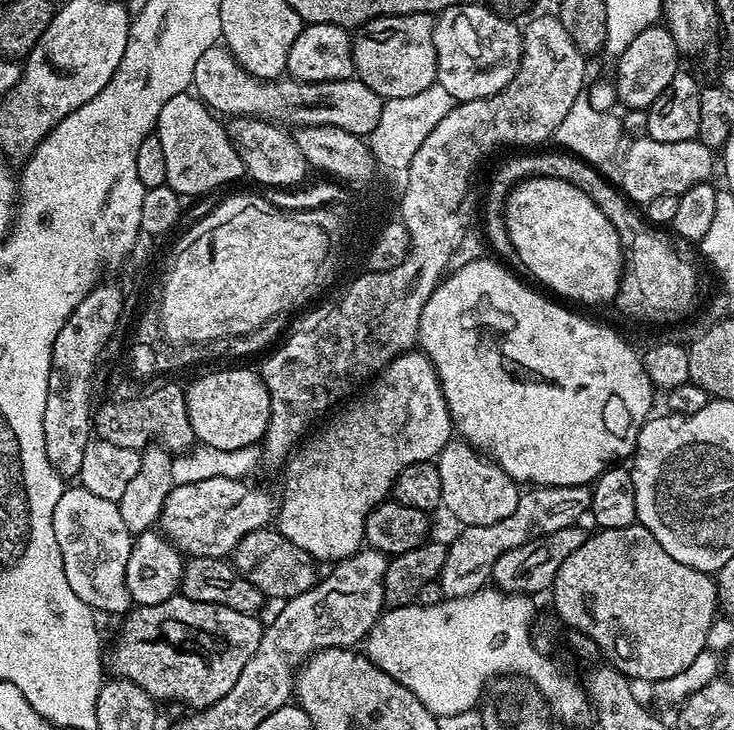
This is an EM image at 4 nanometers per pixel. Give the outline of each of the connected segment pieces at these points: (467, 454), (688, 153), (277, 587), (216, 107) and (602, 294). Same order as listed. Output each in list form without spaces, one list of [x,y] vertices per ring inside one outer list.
[[[453,438],[441,450],[434,463],[438,466],[438,475],[442,478],[442,508],[448,511],[461,525],[490,526],[502,522],[518,506],[521,485],[506,475],[494,461],[482,452],[477,452],[466,441]]]
[[[647,138],[634,140],[624,156],[624,169],[620,172],[619,183],[624,195],[637,206],[645,206],[658,195],[679,196],[695,184],[707,184],[713,179],[713,149],[697,139],[686,142],[654,142]]]
[[[267,528],[251,531],[235,548],[232,563],[236,569],[261,590],[267,599],[282,602],[300,595],[313,587],[318,580],[316,561],[310,554],[300,550],[277,529]]]
[[[222,46],[206,50],[195,63],[193,91],[215,113],[225,116],[249,116],[288,128],[306,125],[330,125],[361,138],[378,126],[385,101],[359,78],[326,83],[302,83],[281,78],[260,80],[252,76]]]
[[[562,178],[521,180],[504,201],[504,222],[506,239],[512,243],[517,258],[534,279],[541,280],[549,288],[549,293],[557,292],[552,294],[565,296],[560,297],[565,301],[577,300],[580,304],[611,305],[615,301],[616,293],[620,291],[620,276],[624,272],[624,251],[620,249],[618,230],[614,230],[610,218],[606,218],[606,214],[578,190],[578,186],[562,182]]]

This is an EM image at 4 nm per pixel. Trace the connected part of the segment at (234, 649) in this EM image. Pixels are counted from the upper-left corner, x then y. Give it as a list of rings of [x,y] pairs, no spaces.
[[[177,594],[154,606],[133,607],[123,617],[120,637],[106,660],[119,679],[142,686],[153,700],[181,700],[189,709],[201,710],[230,692],[242,668],[258,650],[264,629],[256,619],[253,614],[194,602]]]

